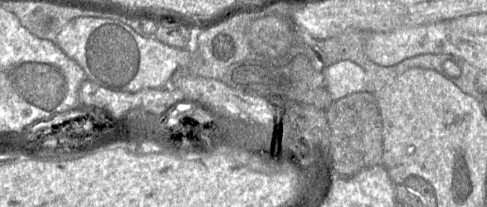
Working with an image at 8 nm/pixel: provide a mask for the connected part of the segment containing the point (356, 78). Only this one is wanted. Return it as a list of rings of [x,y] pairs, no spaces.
[[[343,60],[324,70],[325,86],[333,101],[357,92],[370,92],[369,79],[356,63]]]

